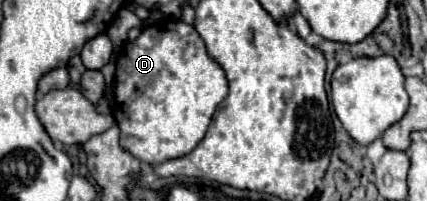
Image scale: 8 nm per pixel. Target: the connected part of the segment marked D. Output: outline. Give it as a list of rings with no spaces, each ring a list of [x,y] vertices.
[[[163,19],[141,31],[135,41],[125,43],[115,73],[115,119],[121,129],[121,145],[143,163],[163,163],[187,155],[205,137],[213,111],[227,95],[227,77],[221,65],[209,57],[205,41],[193,25],[181,19]]]

